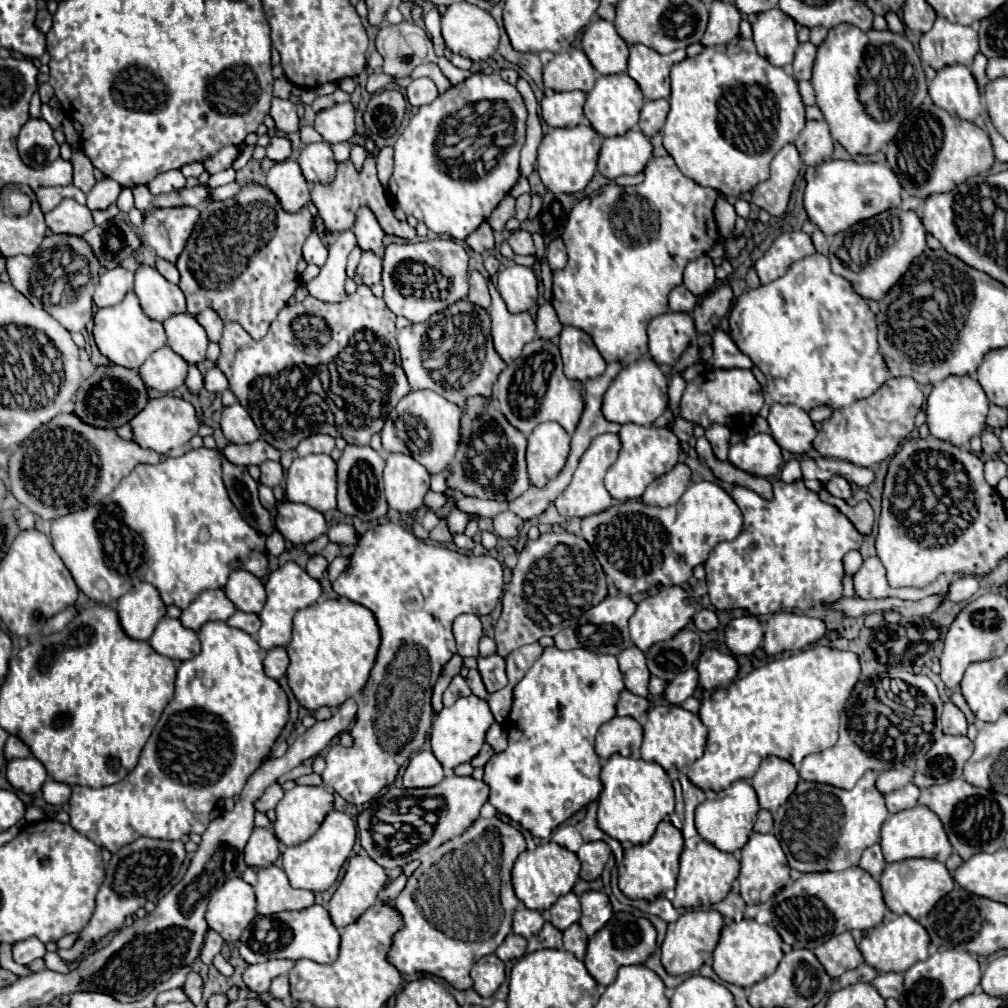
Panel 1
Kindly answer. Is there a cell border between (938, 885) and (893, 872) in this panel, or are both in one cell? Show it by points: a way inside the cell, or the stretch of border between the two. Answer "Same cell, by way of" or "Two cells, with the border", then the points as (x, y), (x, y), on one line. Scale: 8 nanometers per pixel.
Same cell, by way of (929, 879), (904, 895)

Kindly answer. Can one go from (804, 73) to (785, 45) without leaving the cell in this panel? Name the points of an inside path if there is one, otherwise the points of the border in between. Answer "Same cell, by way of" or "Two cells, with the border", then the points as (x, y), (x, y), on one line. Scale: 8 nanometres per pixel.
Two cells, with the border (792, 64), (796, 49), (800, 44)

